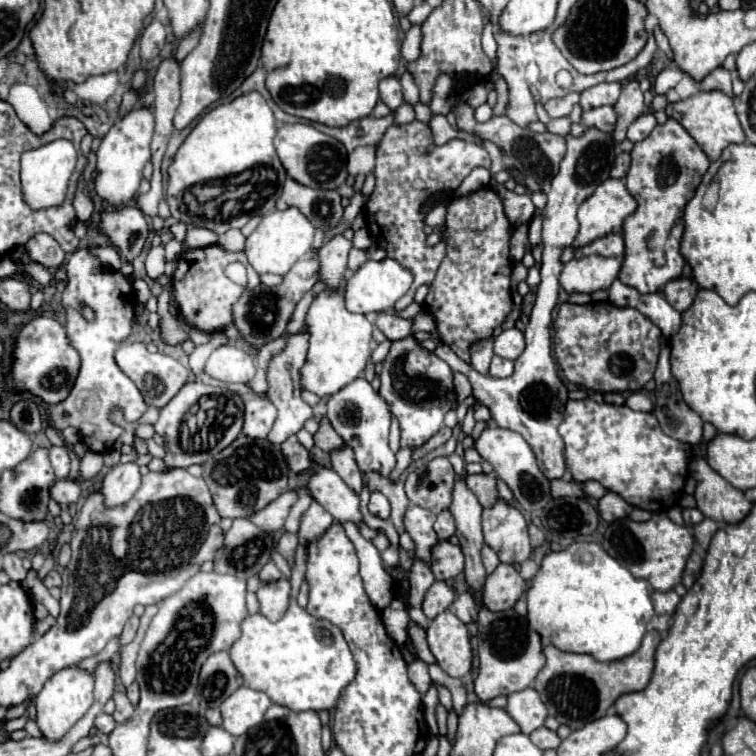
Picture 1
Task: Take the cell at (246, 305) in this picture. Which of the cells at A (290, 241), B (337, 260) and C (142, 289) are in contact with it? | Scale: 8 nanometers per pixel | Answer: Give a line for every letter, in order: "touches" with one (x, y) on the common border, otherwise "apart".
A: touches (295, 263)
B: touches (319, 264)
C: apart

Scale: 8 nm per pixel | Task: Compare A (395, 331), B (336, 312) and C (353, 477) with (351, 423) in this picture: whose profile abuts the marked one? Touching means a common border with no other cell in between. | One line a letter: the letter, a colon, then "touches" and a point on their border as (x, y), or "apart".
A: apart
B: touches (343, 387)
C: touches (354, 457)

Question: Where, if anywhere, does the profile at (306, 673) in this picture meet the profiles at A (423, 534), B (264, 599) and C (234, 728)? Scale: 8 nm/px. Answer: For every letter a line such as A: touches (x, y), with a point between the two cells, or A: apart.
A: apart
B: touches (272, 620)
C: touches (258, 690)

